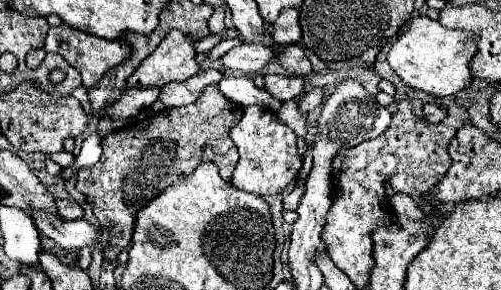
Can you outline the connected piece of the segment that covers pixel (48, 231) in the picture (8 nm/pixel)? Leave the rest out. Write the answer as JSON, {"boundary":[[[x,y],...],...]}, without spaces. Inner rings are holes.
{"boundary":[[[31,212],[31,218],[43,236],[65,248],[75,248],[75,250],[81,250],[85,246],[91,248],[99,236],[97,234],[99,230],[93,224],[89,224],[85,218],[69,222],[43,212]]]}

